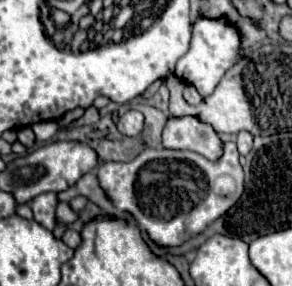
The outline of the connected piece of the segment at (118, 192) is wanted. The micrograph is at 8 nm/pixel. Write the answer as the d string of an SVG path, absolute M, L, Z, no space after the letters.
M224 142L224 156L218 162L210 162L204 156L190 150L166 150L146 148L132 162L106 162L98 168L100 186L106 190L114 206L122 212L134 214L138 226L160 246L180 246L188 238L200 234L210 222L228 212L244 192L244 172L238 162L240 154L234 142Z

